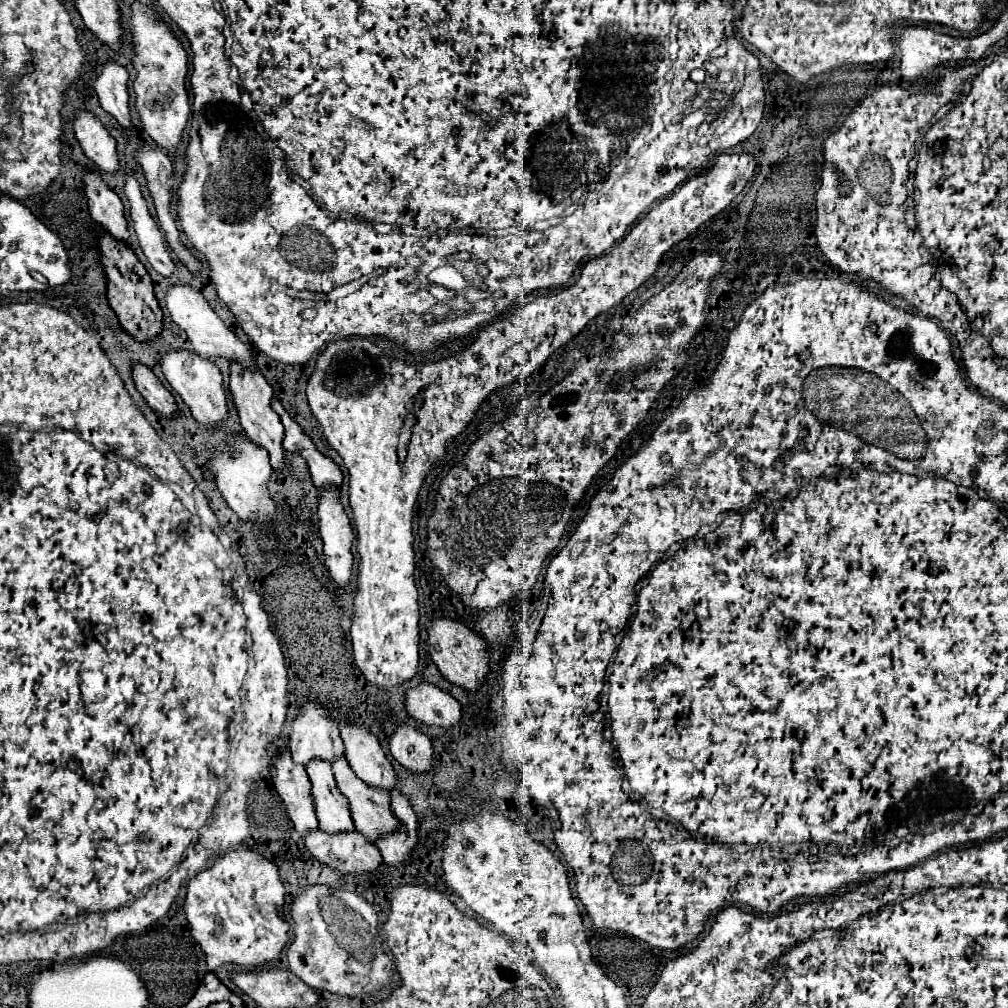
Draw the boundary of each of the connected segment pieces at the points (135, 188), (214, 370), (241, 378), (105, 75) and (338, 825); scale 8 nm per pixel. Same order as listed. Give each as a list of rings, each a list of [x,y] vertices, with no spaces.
[[[127,176],[127,180],[125,180],[125,194],[129,200],[129,208],[131,208],[129,212],[131,212],[133,228],[137,232],[139,246],[143,248],[143,254],[147,256],[147,260],[155,272],[159,272],[161,276],[171,276],[173,260],[167,252],[165,236],[159,230],[153,216],[149,214],[147,202],[139,190],[139,182],[133,176]]]
[[[169,350],[167,354],[161,356],[161,366],[163,374],[173,386],[173,390],[183,398],[183,402],[189,406],[191,414],[195,420],[207,428],[217,424],[219,420],[227,418],[227,400],[225,400],[225,390],[223,390],[223,378],[219,368],[207,360],[201,358],[193,350]]]
[[[231,362],[229,366],[229,392],[231,392],[231,398],[233,398],[233,404],[237,408],[237,414],[239,414],[239,424],[243,426],[243,432],[253,440],[257,442],[259,446],[263,446],[267,452],[269,452],[269,460],[271,460],[271,466],[275,470],[281,470],[283,468],[283,446],[281,446],[281,440],[283,440],[283,424],[277,416],[277,412],[273,412],[271,408],[271,396],[273,396],[273,388],[267,384],[265,376],[261,374],[261,370],[245,370],[245,366],[237,366],[237,362]]]
[[[115,60],[103,64],[101,74],[97,76],[93,88],[99,96],[101,108],[115,116],[123,128],[133,128],[129,120],[129,94],[127,94],[127,70]]]
[[[309,762],[307,774],[313,784],[311,792],[313,792],[315,812],[321,830],[325,832],[353,830],[349,802],[335,786],[335,778],[329,762]]]

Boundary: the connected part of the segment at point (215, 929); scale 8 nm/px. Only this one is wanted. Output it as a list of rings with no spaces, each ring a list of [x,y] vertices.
[[[241,846],[241,850],[221,854],[211,868],[201,870],[189,880],[183,910],[191,926],[191,936],[201,944],[207,954],[207,966],[213,972],[223,964],[255,968],[275,960],[287,942],[289,930],[283,904],[285,888],[275,862]]]

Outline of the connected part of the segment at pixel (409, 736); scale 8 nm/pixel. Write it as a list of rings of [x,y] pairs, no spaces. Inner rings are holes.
[[[397,726],[389,740],[389,752],[399,764],[415,772],[427,772],[433,764],[431,740],[413,726]]]

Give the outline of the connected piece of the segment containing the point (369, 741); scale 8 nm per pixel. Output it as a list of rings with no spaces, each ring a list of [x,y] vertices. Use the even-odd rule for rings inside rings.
[[[339,722],[345,744],[345,758],[353,772],[367,784],[377,788],[397,788],[397,778],[379,740],[359,722]]]

